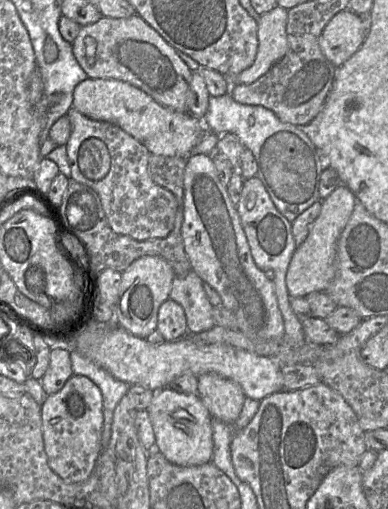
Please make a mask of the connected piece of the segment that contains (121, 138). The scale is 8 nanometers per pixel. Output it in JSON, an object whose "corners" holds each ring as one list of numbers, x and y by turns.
{"corners":[[74,108,66,116,71,124,71,134,65,144,71,178,99,195,111,229,137,241,167,237,174,227,177,200,151,179,148,149,117,125,92,120]]}

